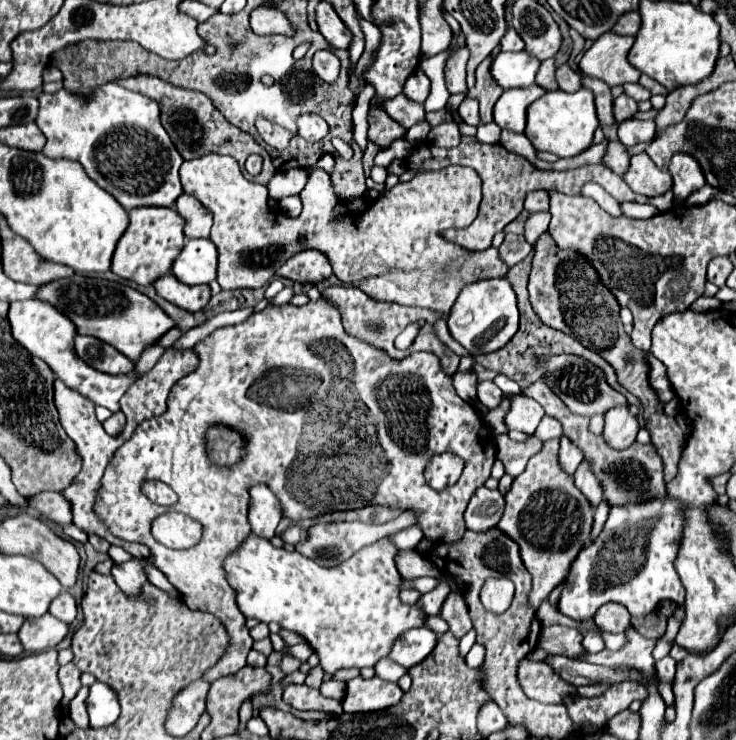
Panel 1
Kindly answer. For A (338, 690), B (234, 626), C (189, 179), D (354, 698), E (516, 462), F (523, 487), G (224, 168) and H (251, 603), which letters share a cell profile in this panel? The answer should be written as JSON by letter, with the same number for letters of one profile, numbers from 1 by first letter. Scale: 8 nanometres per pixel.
{"A":1,"B":2,"C":3,"D":4,"E":5,"F":6,"G":3,"H":7}

